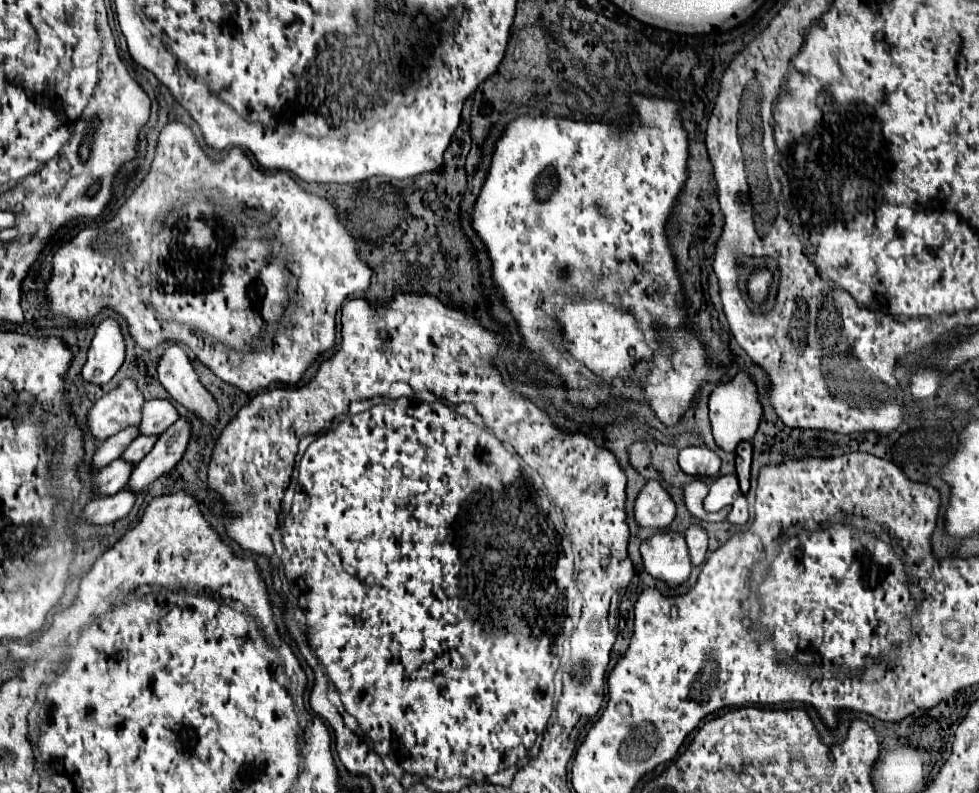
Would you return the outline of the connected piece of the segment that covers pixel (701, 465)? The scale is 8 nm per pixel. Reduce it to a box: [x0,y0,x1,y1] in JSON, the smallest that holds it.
[678,446,720,476]

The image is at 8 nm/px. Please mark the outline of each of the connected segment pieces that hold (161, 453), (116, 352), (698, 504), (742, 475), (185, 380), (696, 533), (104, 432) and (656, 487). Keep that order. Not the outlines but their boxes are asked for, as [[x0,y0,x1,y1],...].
[[128,418,190,494],[82,318,124,384],[684,480,726,522],[736,442,752,494],[158,346,218,424],[684,526,708,566],[88,380,144,440],[634,480,676,530]]

